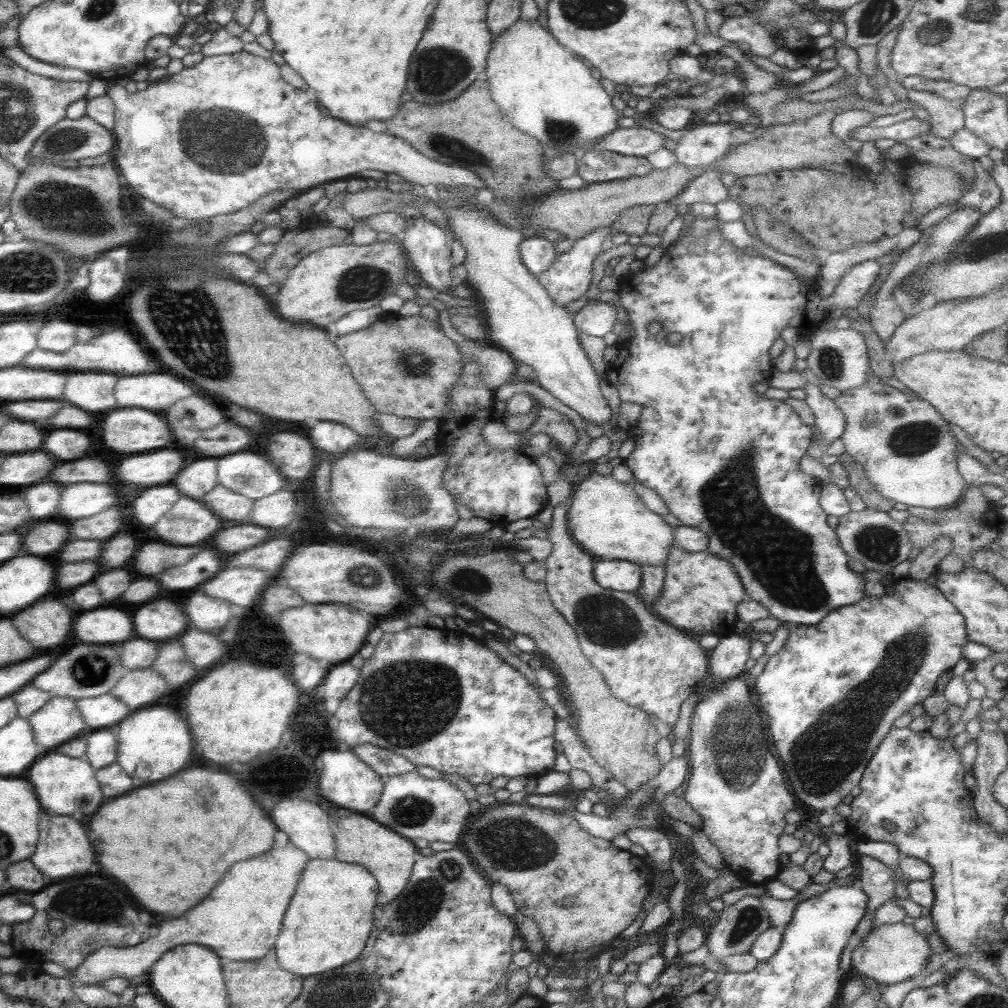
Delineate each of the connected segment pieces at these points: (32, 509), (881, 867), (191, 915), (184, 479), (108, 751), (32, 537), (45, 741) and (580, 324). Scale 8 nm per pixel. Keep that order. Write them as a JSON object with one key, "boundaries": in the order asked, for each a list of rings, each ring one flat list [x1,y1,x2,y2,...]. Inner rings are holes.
{"boundaries":[[[43,482,27,488,27,492,23,494,23,501,27,505,27,516,30,520,55,516,59,494,61,488,55,482]],[[859,856,859,876,855,883,866,895,866,911,875,911,881,904,894,898,893,870,870,856]],[[291,843,281,848,271,848,269,852,235,862,215,884,215,890,201,900,195,910,187,910,183,916,161,922,157,934,131,947,103,946,89,953,77,968,69,971,69,980,97,985,113,977,131,978,148,972,159,957,177,944,201,944,209,951,219,954,220,963,229,961,254,961,261,958,277,938,283,914,287,909,295,884,307,864,307,855,297,850]],[[205,458,195,460,189,466,183,466,173,480,181,496,189,496,199,501,203,494,207,494,213,486,217,486,215,464,217,462,213,458]],[[107,730,89,732,85,738,83,759,95,770,115,762,116,738]],[[61,520,27,528,29,530,21,532,21,550,27,550,29,554,35,554,35,556,60,550,63,544,70,540,67,524]],[[51,697,27,718,37,745,53,748,86,730,75,702,71,698]],[[591,301,577,310,573,317,577,332,583,332,587,336,602,338,611,328,615,321,621,320,621,312,610,303,603,301]]]}

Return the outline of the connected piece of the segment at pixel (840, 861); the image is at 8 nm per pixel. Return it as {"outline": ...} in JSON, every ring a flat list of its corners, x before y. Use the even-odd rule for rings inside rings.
{"outline":[[820,826,821,833,825,832,825,844,829,848,829,854,823,859,823,870,835,875,839,870,843,870,846,866,850,866,851,850,849,844,851,840,858,840,852,833,845,835,835,834,830,827]]}

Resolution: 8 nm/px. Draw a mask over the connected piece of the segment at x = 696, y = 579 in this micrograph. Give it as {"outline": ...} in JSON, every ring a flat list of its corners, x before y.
{"outline":[[672,548,662,567,665,570,663,587,659,597,649,604,653,614,692,638,701,634,725,638,734,632,738,620,736,606,746,599,746,594,729,562,707,551,693,553]]}

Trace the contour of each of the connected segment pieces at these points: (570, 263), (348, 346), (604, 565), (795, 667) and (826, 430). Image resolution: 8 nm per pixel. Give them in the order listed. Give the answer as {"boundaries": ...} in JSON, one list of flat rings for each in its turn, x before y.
{"boundaries":[[[611,225,587,233,587,235,573,241,573,245,568,251,557,254,553,264,547,267,547,270,543,270,541,274,535,276,555,305,565,307,571,301,575,301,585,294,591,282,591,264,597,255,603,252,601,248,602,242,606,240,606,237,610,236]],[[382,311,371,326,339,335,335,345,349,367,353,380,375,412,415,420,441,420,446,414,446,394,457,383,463,360,457,346,446,337,435,321,423,319,419,314,407,317,397,312]],[[601,561,593,564,593,578,601,588,634,593,641,583,641,568,627,561]],[[911,578,895,579,890,585,884,587,884,594,876,598,874,596,864,597,857,602,842,606,827,613,819,622,813,625,795,625,789,627,785,643,774,655,771,655,761,670,761,673,750,679,749,691,757,700,756,706,762,713,766,733,772,741,772,749,776,758,783,766,783,772,789,782,788,788,798,804,805,804,809,809,824,811,833,809,841,804,844,797,848,798,848,792,857,786,868,759,871,758,877,745,887,735,887,731,893,728,892,722,899,715,909,712,914,704,922,703,927,696,932,694,937,677,943,671,949,671,961,658,961,646,967,642,965,623,963,615,937,590,924,580]],[[805,381,802,387,805,392,805,404,811,409,814,418,814,425,825,444,830,444,835,439,842,436,845,422,841,410,837,409,834,402,823,396,819,387,813,383]]]}

